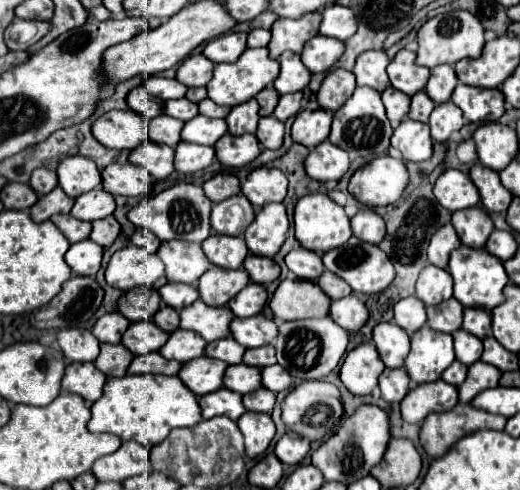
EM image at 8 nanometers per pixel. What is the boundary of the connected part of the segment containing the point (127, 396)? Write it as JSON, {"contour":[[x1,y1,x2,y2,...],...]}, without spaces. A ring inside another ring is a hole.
{"contour":[[126,374,122,378,108,378,102,398,98,398,90,410,90,432,110,432,122,440,136,440,146,448,160,444,172,428,192,428,202,420,196,396,178,376,164,374]]}

